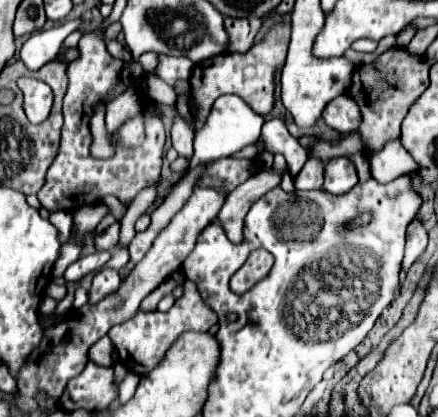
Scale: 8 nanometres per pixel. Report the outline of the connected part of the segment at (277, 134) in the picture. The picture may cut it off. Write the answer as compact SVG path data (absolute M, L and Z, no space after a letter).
M272 118L272 120L264 122L262 134L260 134L256 146L261 153L282 154L288 162L288 170L290 170L292 178L300 172L300 168L306 162L306 150L300 146L300 142L294 136L290 136L282 118Z

